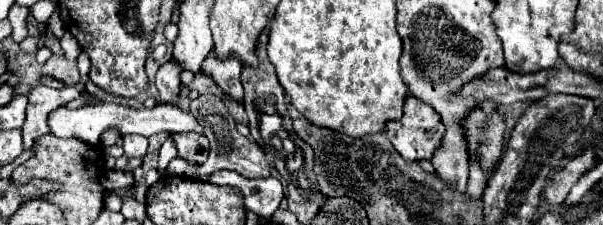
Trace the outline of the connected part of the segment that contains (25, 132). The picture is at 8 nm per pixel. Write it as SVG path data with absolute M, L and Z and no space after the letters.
M76 84L72 88L62 88L54 90L48 86L36 86L30 96L28 96L28 108L26 108L26 120L22 124L22 140L24 140L24 150L30 150L34 140L50 134L48 128L48 112L60 108L62 104L80 98L82 84Z

